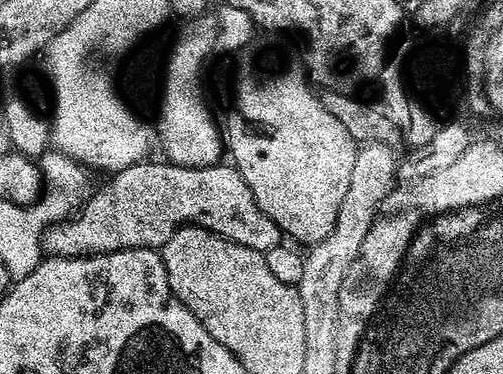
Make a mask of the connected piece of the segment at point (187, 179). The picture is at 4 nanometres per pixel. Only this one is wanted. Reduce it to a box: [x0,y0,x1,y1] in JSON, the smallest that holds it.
[42,161,279,259]

